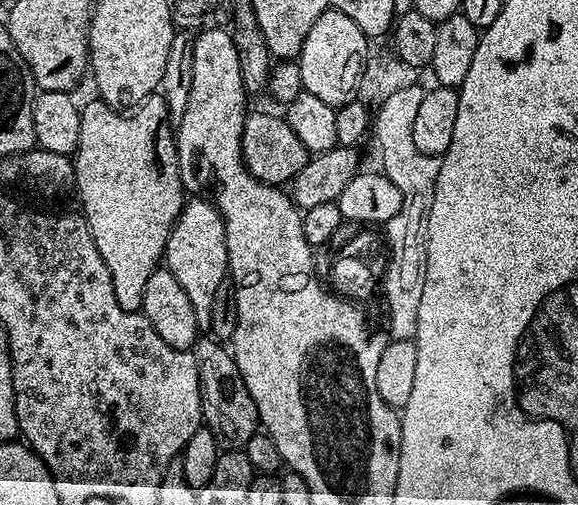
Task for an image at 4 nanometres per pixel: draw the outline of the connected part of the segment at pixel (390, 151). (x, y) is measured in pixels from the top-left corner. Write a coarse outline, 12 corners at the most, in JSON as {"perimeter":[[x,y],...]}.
{"perimeter":[[426,91],[380,101],[371,136],[403,194],[383,275],[394,340],[417,335],[441,157],[411,138]]}

